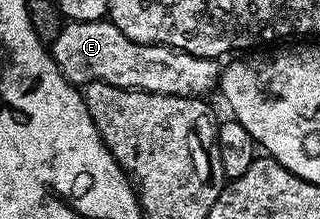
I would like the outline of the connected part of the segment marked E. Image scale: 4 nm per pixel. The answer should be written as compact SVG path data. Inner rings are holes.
M108 19L64 24L57 40L51 43L50 53L62 75L78 87L93 81L105 81L120 89L143 89L149 93L175 94L177 97L206 96L205 93L218 86L221 70L220 64L214 58L191 56L167 45L135 43Z

